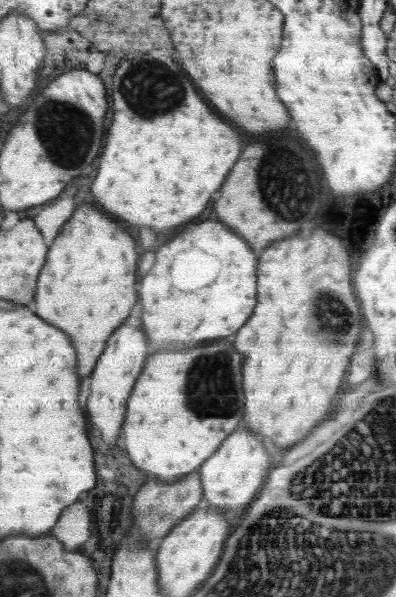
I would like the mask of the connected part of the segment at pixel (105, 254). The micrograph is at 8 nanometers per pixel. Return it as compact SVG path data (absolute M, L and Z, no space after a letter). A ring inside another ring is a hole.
M82 204L47 251L37 280L35 316L68 334L78 354L79 378L86 378L104 353L112 332L122 326L138 300L134 292L136 246L118 222L90 204Z

